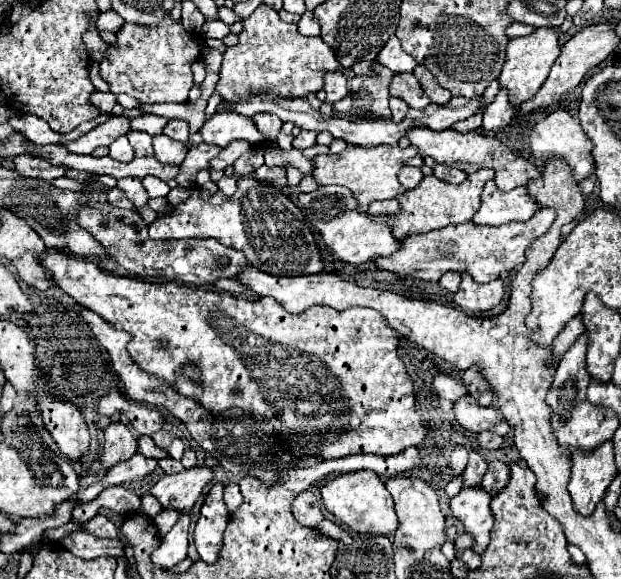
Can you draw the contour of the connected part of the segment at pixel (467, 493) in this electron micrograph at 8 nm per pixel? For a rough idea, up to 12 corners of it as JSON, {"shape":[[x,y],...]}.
{"shape":[[461,489],[451,513],[473,537],[471,549],[483,555],[489,545],[491,497]]}

